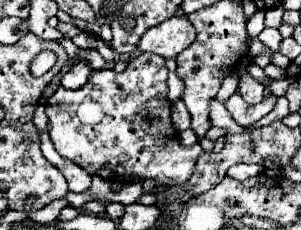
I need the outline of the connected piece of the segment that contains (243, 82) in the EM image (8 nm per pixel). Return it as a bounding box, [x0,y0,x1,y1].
[238,73,264,105]

